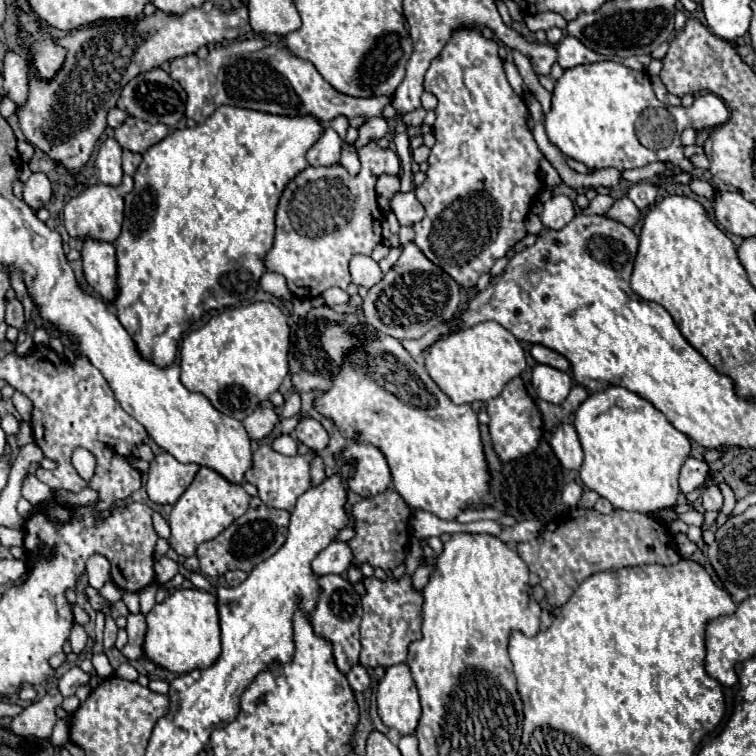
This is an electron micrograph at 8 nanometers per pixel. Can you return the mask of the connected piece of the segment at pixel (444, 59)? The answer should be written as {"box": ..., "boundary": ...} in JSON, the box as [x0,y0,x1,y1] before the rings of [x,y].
{"box":[414,27,544,289],"boundary":[[[458,27],[456,31],[452,31],[448,43],[444,45],[444,49],[440,51],[440,55],[430,63],[428,71],[426,71],[426,77],[424,77],[424,89],[426,91],[432,91],[436,97],[438,97],[438,121],[434,123],[434,131],[436,131],[436,145],[432,147],[432,153],[428,157],[428,171],[426,171],[426,179],[420,187],[416,187],[416,197],[418,201],[424,205],[426,209],[426,215],[422,221],[414,223],[414,233],[416,233],[416,239],[414,243],[422,249],[422,253],[434,263],[438,265],[440,269],[444,269],[460,287],[464,289],[472,289],[478,281],[478,277],[482,273],[488,273],[490,267],[494,265],[496,259],[504,257],[506,251],[516,243],[520,241],[524,235],[526,235],[526,227],[524,227],[524,219],[526,219],[526,213],[532,205],[532,201],[536,199],[536,193],[538,189],[542,187],[542,181],[540,181],[540,159],[544,157],[540,153],[540,149],[536,147],[536,141],[532,137],[532,133],[528,131],[526,127],[526,115],[528,115],[528,107],[526,103],[514,93],[514,89],[510,87],[510,83],[506,81],[506,73],[504,73],[504,61],[500,59],[498,55],[498,43],[494,39],[486,39],[478,27]]]}

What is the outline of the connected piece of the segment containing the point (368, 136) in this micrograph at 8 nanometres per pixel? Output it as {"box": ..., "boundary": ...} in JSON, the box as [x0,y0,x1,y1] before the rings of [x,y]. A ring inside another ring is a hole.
{"box":[354,117,388,151],"boundary":[[[372,117],[372,119],[368,119],[368,121],[358,129],[358,131],[360,131],[360,137],[358,137],[358,141],[354,143],[356,151],[362,149],[364,145],[372,143],[372,141],[382,139],[382,137],[386,135],[388,127],[386,127],[386,121],[384,121],[382,117]]]}

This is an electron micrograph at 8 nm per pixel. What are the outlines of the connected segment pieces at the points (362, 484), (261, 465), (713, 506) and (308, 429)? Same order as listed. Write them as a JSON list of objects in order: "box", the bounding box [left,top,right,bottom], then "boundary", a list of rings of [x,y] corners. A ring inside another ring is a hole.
[{"box":[336,441,392,497],"boundary":[[[350,441],[336,459],[340,463],[354,463],[354,475],[348,479],[348,487],[360,497],[378,495],[392,481],[386,457],[380,449],[368,443]]]},{"box":[244,443,314,511],"boundary":[[[268,443],[260,445],[260,449],[252,455],[252,465],[244,479],[252,485],[258,487],[258,497],[268,505],[268,507],[274,507],[274,509],[286,509],[286,511],[292,511],[294,505],[296,505],[296,499],[306,493],[310,489],[310,459],[312,459],[314,453],[306,453],[306,455],[294,455],[294,457],[288,457],[288,455],[280,455],[276,453]]]},{"box":[702,485,722,511],"boundary":[[[708,485],[702,491],[702,505],[706,511],[720,511],[722,507],[722,493],[716,485]]]},{"box":[296,417,328,451],"boundary":[[[304,417],[298,421],[296,425],[296,437],[306,445],[310,447],[312,451],[322,451],[326,445],[328,445],[328,433],[326,429],[312,417]]]}]

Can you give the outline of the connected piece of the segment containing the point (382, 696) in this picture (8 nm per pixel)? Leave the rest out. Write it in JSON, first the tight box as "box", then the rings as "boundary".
{"box":[376,663,420,735],"boundary":[[[402,663],[402,665],[392,665],[386,669],[386,675],[378,685],[376,703],[378,703],[378,715],[388,729],[396,729],[400,735],[414,733],[420,719],[420,699],[418,699],[416,683],[408,671],[408,665]]]}

